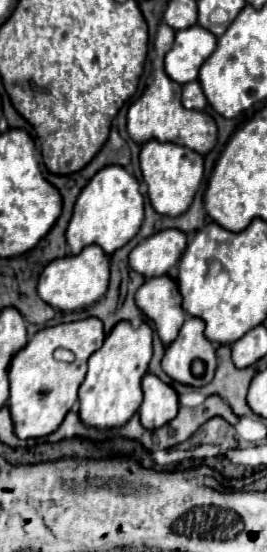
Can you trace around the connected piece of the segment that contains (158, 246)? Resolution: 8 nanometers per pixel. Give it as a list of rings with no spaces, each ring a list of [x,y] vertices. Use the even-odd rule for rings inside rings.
[[[167,229],[151,235],[129,253],[131,269],[139,271],[145,279],[151,279],[155,275],[167,275],[167,271],[177,265],[179,255],[186,246],[185,233],[177,229]]]

